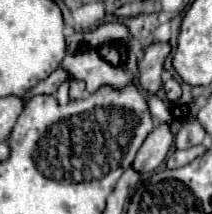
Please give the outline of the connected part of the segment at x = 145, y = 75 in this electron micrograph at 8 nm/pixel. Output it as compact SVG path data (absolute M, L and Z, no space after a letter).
M155 42L149 48L145 48L143 62L139 62L139 84L149 92L155 94L161 88L161 74L165 58L169 56L171 46Z

